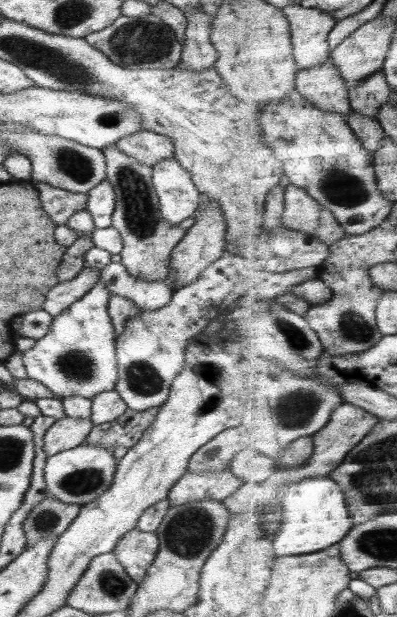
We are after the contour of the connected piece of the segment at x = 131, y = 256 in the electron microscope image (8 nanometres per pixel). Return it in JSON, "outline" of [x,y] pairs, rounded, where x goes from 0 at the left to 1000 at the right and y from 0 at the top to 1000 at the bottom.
{"outline":[[[277,237],[254,241],[264,253],[267,292],[287,303],[292,331],[280,368],[290,370],[310,389],[302,407],[305,425],[322,447],[373,457],[416,455],[423,447],[421,425],[431,418],[443,392],[463,382],[458,373],[408,353],[401,321],[383,298],[385,271],[353,266],[345,256],[310,248],[310,243]]]}

